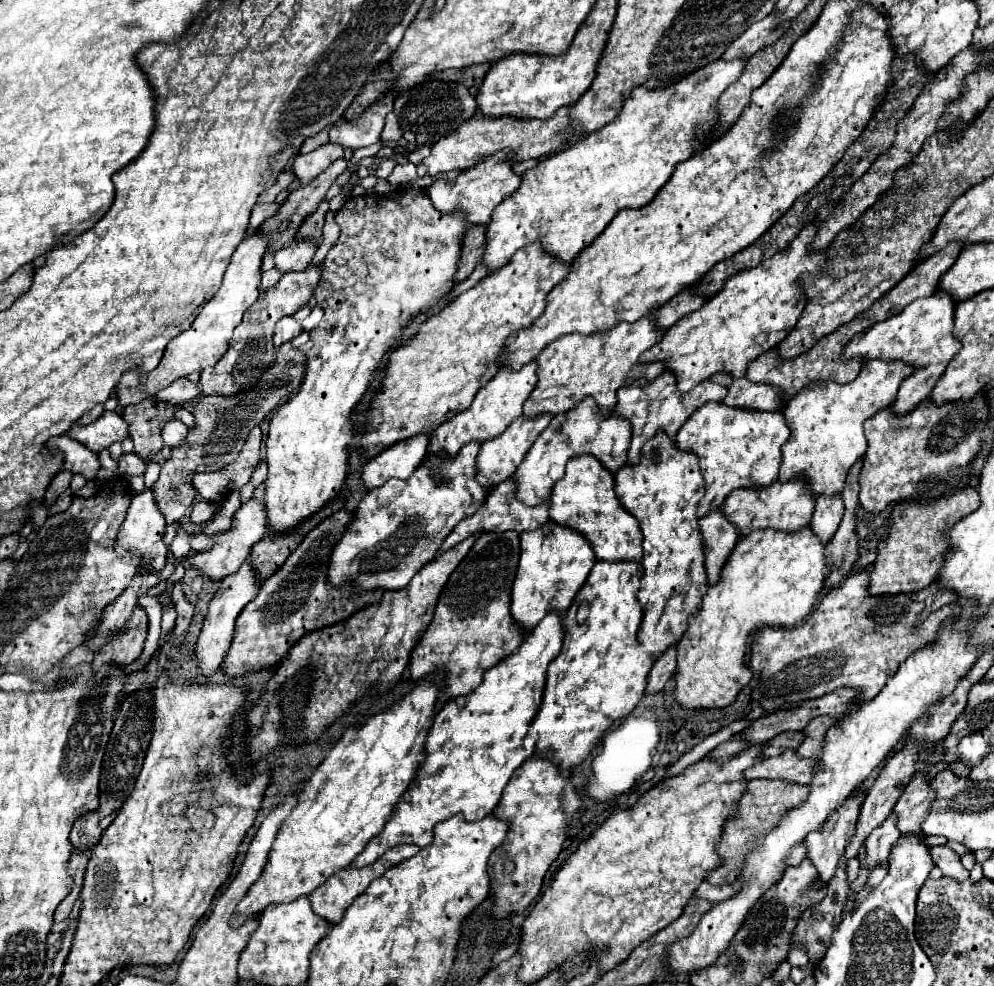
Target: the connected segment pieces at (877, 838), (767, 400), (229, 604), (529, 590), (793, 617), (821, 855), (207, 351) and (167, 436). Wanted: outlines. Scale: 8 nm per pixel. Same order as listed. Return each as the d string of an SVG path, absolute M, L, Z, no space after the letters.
M894 811L888 815L888 819L876 827L868 839L866 839L866 851L868 851L868 867L876 867L878 863L886 863L892 845L898 841L900 831L896 823Z
M716 373L712 375L712 381L720 383L728 389L728 395L724 397L724 405L738 407L738 409L750 409L750 411L774 411L782 405L780 391L776 387L760 387L756 383L748 383L748 379L730 379L730 375Z
M244 563L236 575L228 575L228 579L224 579L220 583L220 589L216 591L214 599L210 601L210 609L208 609L208 615L204 619L204 627L202 627L202 633L196 641L196 659L198 659L198 669L202 671L202 675L206 679L210 679L218 667L222 665L228 649L230 649L230 641L232 641L232 635L234 635L234 623L236 623L236 617L240 615L240 611L256 597L260 589L260 581L256 579L256 575L252 575L248 563Z
M554 521L544 523L544 527L538 527L536 531L524 531L520 539L522 553L512 585L510 613L516 625L520 625L524 631L532 631L550 611L564 613L572 605L576 593L594 567L596 557L580 533L556 525Z
M804 527L796 535L780 535L780 531L754 531L752 535L740 539L722 569L720 581L708 587L708 593L702 597L700 613L690 619L690 627L676 647L676 703L688 711L724 709L732 705L740 689L746 687L752 679L752 671L748 671L744 663L748 635L762 627L794 627L802 623L814 611L816 597L828 573L830 569L826 567L826 545L816 539L810 527Z
M854 791L854 795L848 797L818 831L812 831L806 837L808 859L820 871L820 885L828 883L836 873L838 861L844 855L846 845L854 837L862 801L864 793Z
M248 235L234 251L232 261L224 273L224 281L222 287L218 289L218 293L202 307L202 311L198 313L198 317L192 321L190 329L182 331L182 335L178 335L176 339L172 339L166 347L166 353L160 361L160 365L156 367L156 371L150 373L140 373L140 371L128 371L122 375L120 383L116 385L116 399L120 407L132 405L132 403L140 403L146 397L152 397L154 393L166 389L172 381L190 375L192 371L202 371L208 365L214 365L228 349L228 341L232 337L232 331L240 325L242 315L246 313L246 309L258 299L258 285L260 285L260 263L264 257L264 251L268 247L268 235L262 237L254 237Z
M172 419L172 423L166 423L166 427L162 431L164 445L168 445L170 449L186 445L184 443L186 441L186 435L188 435L188 427L180 419Z

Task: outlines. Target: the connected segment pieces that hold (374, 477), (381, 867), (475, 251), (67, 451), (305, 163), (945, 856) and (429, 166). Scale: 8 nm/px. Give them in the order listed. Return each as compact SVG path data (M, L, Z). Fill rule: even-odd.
M418 435L416 439L408 439L404 443L396 443L388 451L370 459L362 469L362 481L368 491L382 487L388 479L408 479L418 465L422 463L428 447L428 435Z
M400 845L400 847L394 847L392 851L386 851L386 853L384 853L376 863L372 863L372 865L368 865L368 867L362 867L362 869L346 867L346 869L342 869L340 873L332 875L324 885L320 885L316 891L312 891L312 893L310 893L310 897L308 897L308 899L310 899L310 903L312 903L314 913L316 913L316 915L320 915L320 917L324 917L330 925L340 923L340 919L344 917L344 911L352 905L352 901L354 901L358 895L362 895L362 893L366 891L366 887L368 887L374 879L382 877L386 869L390 869L390 867L398 865L400 861L404 861L404 859L408 859L408 857L414 857L418 851L420 851L420 847Z
M472 225L470 229L466 229L464 235L466 236L462 239L461 256L454 275L454 284L464 281L474 271L474 267L480 263L484 255L486 229L480 225Z
M62 435L58 439L48 441L50 451L62 451L64 453L64 469L70 473L82 473L86 481L94 481L96 473L100 469L98 455L88 451L82 443L70 439L68 435Z
M328 143L328 145L322 145L318 149L306 153L306 155L298 153L292 161L292 171L300 185L308 185L320 173L324 173L336 159L342 159L342 157L344 157L344 149L340 145Z
M932 847L932 860L934 865L939 867L946 877L952 877L956 881L966 881L970 877L970 871L964 869L960 863L960 855L952 851L950 847Z
M562 107L554 113L552 119L548 121L534 121L534 119L514 119L514 117L500 117L500 119L488 119L488 117L472 117L468 123L452 131L450 135L442 137L432 145L432 153L422 161L426 167L426 175L436 177L440 173L450 173L450 171L462 171L474 165L474 161L492 155L496 151L512 151L512 157L508 161L518 163L526 159L540 159L548 153L558 151L568 135L566 129L570 125L568 119L568 107Z

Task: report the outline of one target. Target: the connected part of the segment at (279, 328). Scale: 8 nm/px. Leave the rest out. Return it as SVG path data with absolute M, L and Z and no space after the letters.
M284 317L276 323L276 331L274 331L274 347L280 347L282 343L294 339L296 335L302 333L300 323L294 317Z

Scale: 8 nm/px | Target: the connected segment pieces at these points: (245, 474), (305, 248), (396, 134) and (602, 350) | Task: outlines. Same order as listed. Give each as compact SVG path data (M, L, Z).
M254 427L238 455L238 459L226 465L220 471L200 473L194 477L194 487L198 493L210 503L222 503L234 489L246 485L260 463L260 445L262 445L262 431Z
M304 237L302 241L294 239L288 247L282 247L274 253L276 267L282 269L284 273L304 271L312 263L312 257L314 257L316 249L318 249L318 245L312 243L308 237Z
M390 113L386 117L386 127L384 127L384 133L382 133L382 139L400 139L402 137L402 129L396 121L396 117Z
M656 311L644 319L638 319L636 323L618 323L612 331L602 331L596 335L584 337L580 333L572 333L542 349L542 353L536 357L538 385L524 403L524 419L534 419L544 413L552 417L566 413L584 397L592 397L600 407L602 417L608 419L616 405L616 391L620 387L626 387L636 379L654 379L666 369L664 363L638 363L640 355L664 335L664 331L656 327L654 313Z

